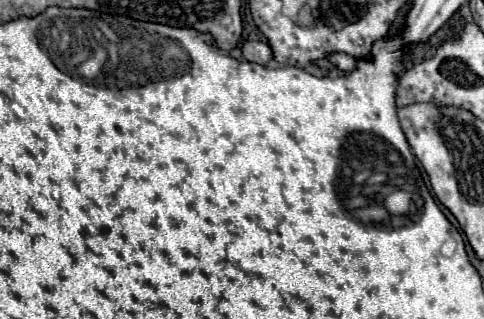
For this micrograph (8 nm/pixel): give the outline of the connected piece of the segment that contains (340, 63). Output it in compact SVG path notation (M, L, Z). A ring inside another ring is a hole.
M332 53L328 59L330 59L330 63L334 63L340 71L346 71L346 73L356 67L356 59L350 57L350 55L346 55L346 53Z

